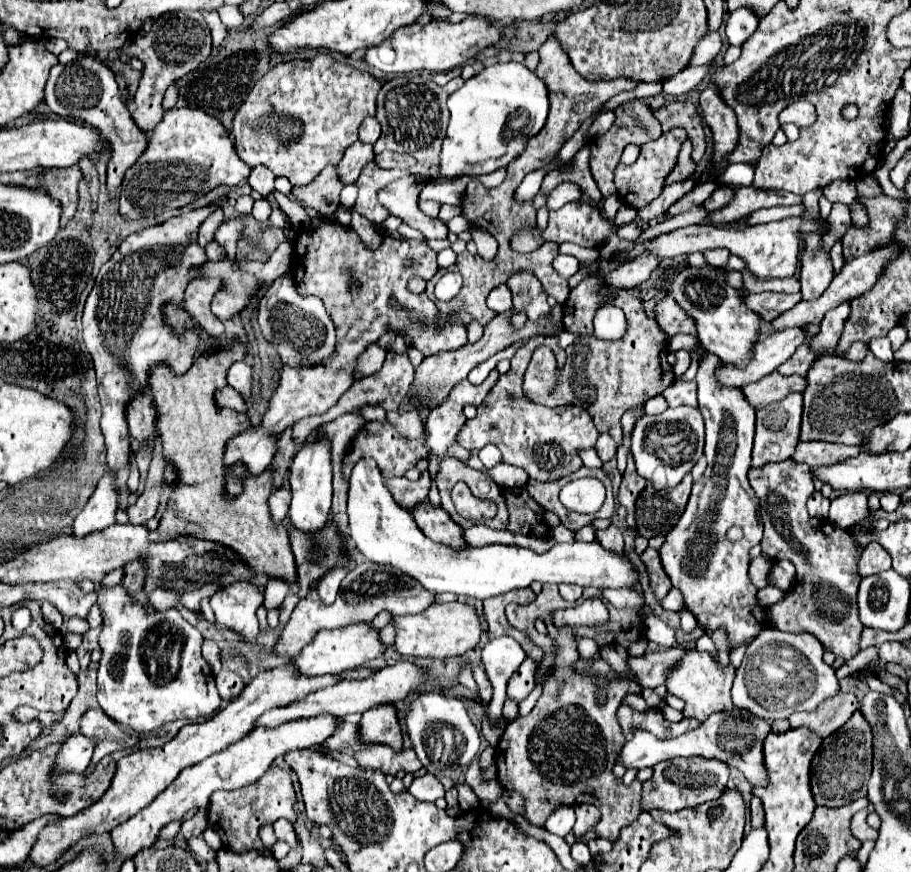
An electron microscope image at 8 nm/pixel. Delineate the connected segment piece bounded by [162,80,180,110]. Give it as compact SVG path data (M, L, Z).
M174 80L174 84L166 90L166 96L164 96L164 110L168 110L168 108L172 108L172 106L176 106L176 100L178 100L178 92L180 92L180 88L178 88L178 84L180 84L180 80Z

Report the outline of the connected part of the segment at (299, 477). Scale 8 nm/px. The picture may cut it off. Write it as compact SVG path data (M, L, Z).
M310 440L304 444L292 466L290 466L290 486L292 486L292 504L290 504L290 524L302 532L320 532L330 520L330 502L332 502L332 466L330 466L330 444L328 440Z

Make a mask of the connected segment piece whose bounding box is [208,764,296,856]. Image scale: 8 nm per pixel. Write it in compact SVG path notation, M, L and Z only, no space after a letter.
M272 764L268 772L258 782L254 782L254 786L246 786L242 790L232 790L232 792L214 792L208 804L208 826L220 834L226 850L236 854L242 854L246 850L258 850L268 856L258 832L262 826L272 824L278 818L296 820L294 802L296 802L296 792L288 772Z

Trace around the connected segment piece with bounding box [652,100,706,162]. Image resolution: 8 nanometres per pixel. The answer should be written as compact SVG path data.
M674 100L674 102L666 102L662 108L652 110L652 114L656 116L656 120L662 124L662 130L670 130L674 126L682 126L688 132L688 138L694 144L694 152L692 158L696 162L700 162L700 158L704 158L706 152L706 136L704 136L704 124L700 120L700 114L696 110L696 106L692 102L682 102L682 100Z

